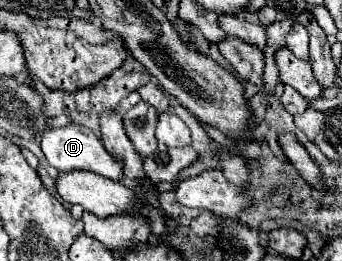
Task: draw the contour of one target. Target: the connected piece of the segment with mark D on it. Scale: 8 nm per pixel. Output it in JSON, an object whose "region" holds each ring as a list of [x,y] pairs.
{"region":[[[83,125],[47,129],[47,133],[43,133],[43,137],[41,137],[41,151],[45,153],[49,165],[53,165],[61,173],[73,171],[73,169],[83,169],[83,171],[93,171],[97,175],[109,177],[113,181],[121,181],[123,179],[123,163],[121,163],[121,159],[117,159],[111,153],[107,153],[107,149],[103,147],[101,139],[97,139],[93,135],[93,131],[83,127]]]}

